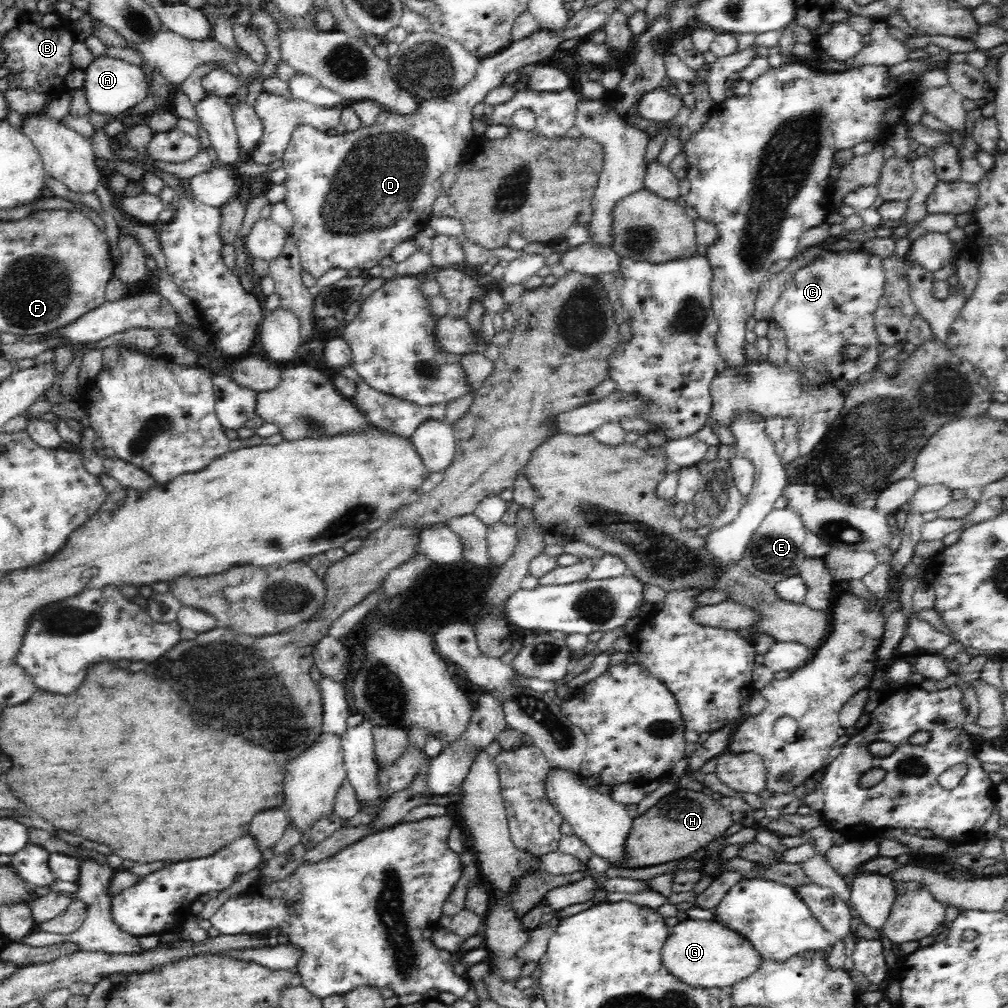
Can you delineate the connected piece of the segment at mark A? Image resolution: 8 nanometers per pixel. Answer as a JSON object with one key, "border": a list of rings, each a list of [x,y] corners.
{"border":[[[102,55],[94,59],[85,68],[85,95],[90,106],[90,111],[98,114],[117,116],[131,110],[142,102],[150,91],[150,78],[144,73],[142,67],[130,64],[124,59],[116,59]]]}

